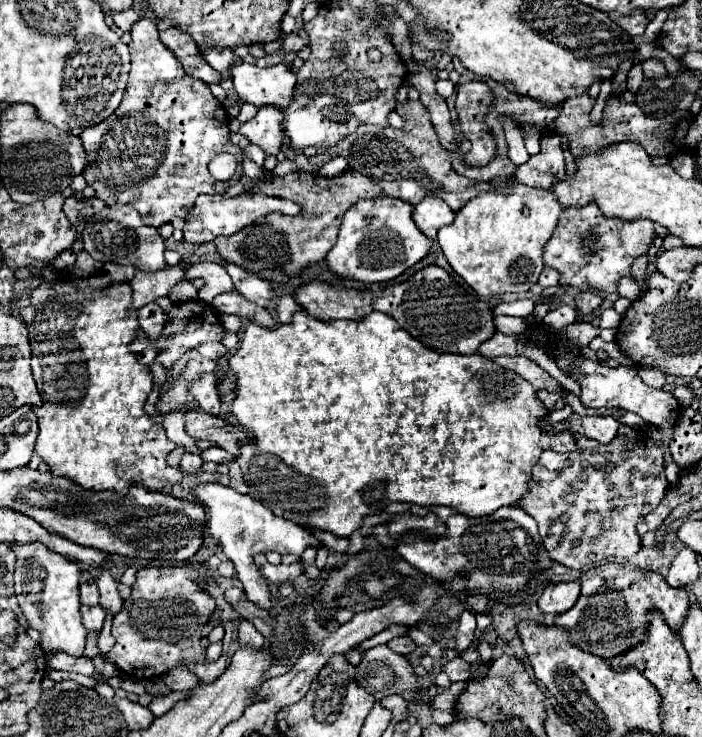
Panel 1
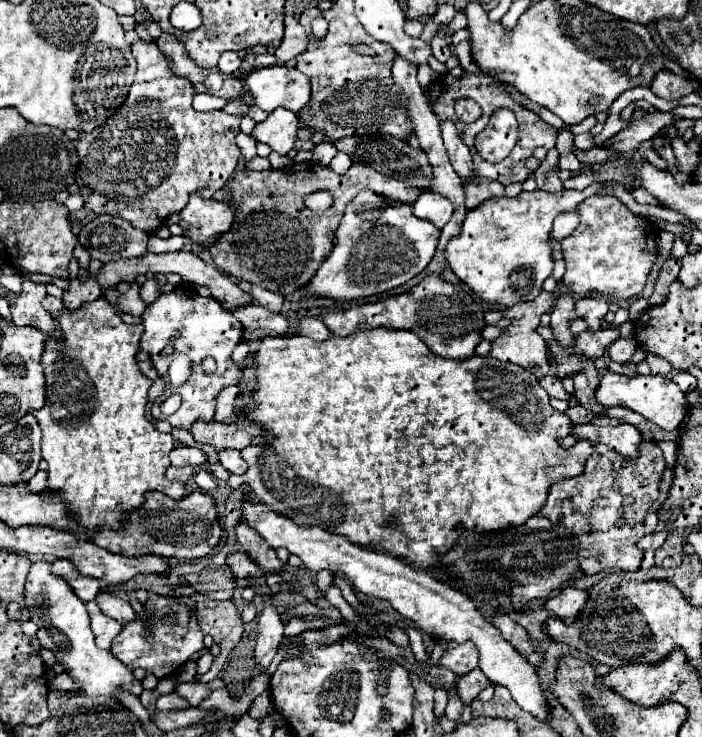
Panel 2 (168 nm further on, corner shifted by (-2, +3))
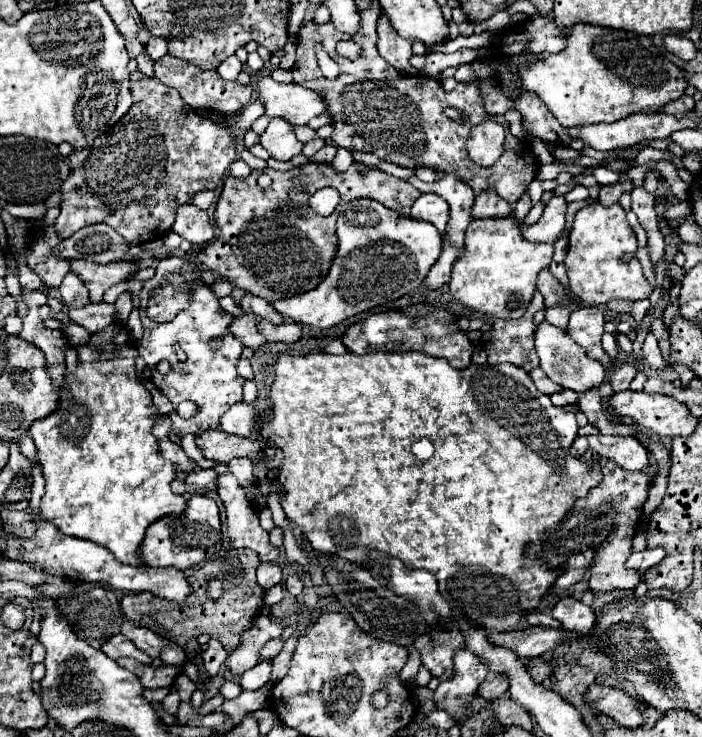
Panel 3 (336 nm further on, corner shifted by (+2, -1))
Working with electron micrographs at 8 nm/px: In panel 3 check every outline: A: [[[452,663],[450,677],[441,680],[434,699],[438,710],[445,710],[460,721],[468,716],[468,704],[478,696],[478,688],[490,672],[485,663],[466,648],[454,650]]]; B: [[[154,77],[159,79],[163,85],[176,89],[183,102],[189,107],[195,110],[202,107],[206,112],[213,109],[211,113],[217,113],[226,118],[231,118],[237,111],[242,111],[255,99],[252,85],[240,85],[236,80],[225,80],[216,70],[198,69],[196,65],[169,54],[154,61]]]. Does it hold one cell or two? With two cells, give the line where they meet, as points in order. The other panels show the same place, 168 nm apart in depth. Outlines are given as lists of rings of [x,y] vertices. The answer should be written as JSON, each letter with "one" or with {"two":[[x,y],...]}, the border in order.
{"A":"one","B":"one"}

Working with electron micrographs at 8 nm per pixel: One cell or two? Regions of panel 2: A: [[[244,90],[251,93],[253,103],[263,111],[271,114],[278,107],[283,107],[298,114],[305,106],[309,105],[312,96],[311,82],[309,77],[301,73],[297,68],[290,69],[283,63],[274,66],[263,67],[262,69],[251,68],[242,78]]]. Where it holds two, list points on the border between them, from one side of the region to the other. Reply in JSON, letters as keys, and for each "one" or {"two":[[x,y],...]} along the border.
{"A":"one"}

